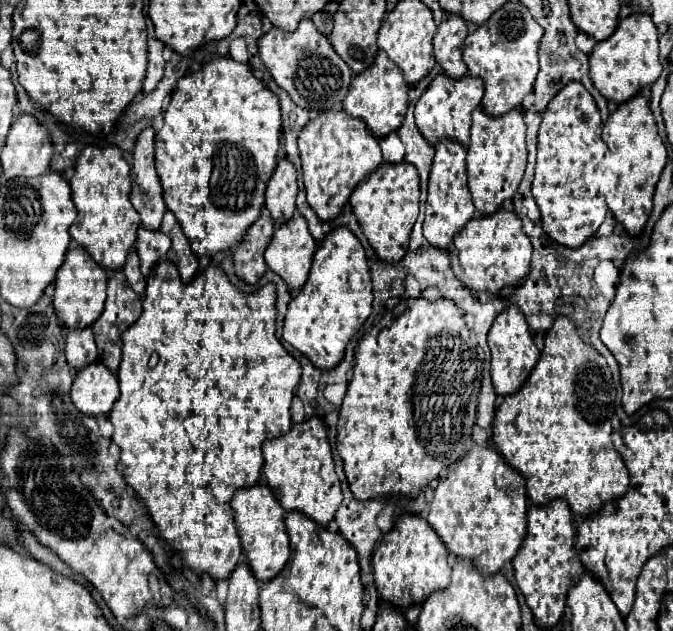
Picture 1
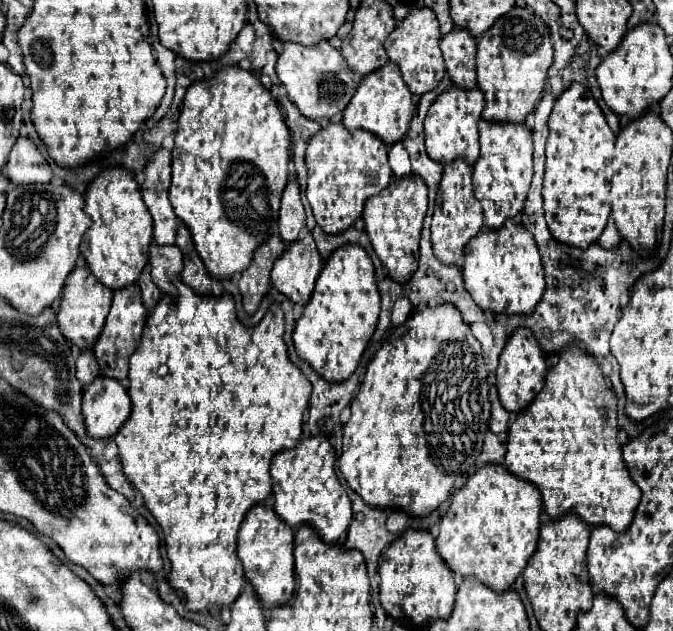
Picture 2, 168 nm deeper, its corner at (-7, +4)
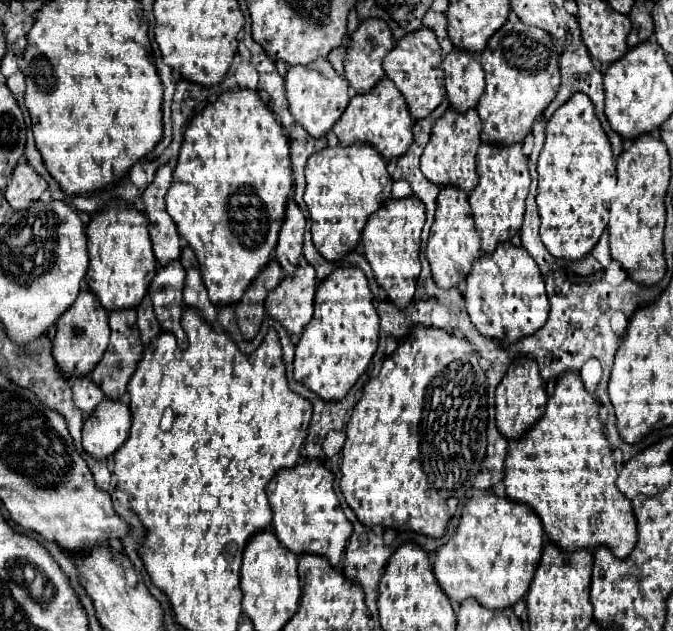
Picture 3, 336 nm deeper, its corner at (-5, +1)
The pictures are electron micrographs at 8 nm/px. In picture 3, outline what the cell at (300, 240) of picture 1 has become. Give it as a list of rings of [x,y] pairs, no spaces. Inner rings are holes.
[[[299,264],[297,270],[285,276],[277,288],[267,294],[265,308],[271,318],[277,318],[289,334],[301,334],[313,314],[315,270],[311,264]]]

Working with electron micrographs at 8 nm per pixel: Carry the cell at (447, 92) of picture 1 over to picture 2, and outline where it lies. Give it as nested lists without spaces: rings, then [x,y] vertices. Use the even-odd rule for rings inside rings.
[[[453,87],[439,95],[439,99],[431,105],[427,119],[425,119],[425,145],[427,155],[435,159],[437,163],[451,163],[455,159],[461,159],[469,165],[479,159],[479,135],[477,135],[477,123],[481,119],[481,111],[485,107],[485,97],[479,89],[459,89]]]

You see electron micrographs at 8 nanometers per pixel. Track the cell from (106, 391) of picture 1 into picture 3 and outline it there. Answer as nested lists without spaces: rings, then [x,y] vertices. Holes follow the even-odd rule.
[[[105,398],[85,418],[83,448],[97,460],[109,458],[129,436],[131,408],[121,400]]]

